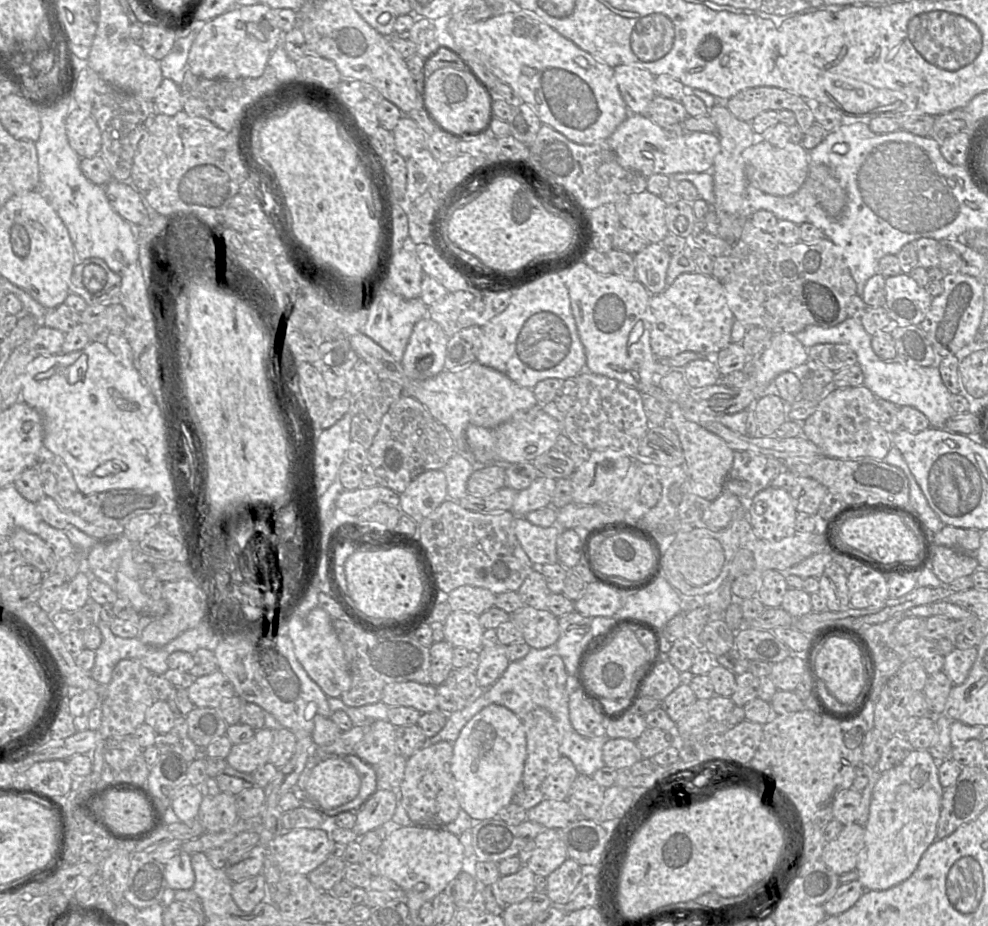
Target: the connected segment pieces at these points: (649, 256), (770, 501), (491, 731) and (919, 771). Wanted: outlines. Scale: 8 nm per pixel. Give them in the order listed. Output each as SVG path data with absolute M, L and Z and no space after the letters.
M650 243L636 255L636 279L642 283L651 295L663 292L671 254L662 243Z
M770 485L743 503L748 519L760 538L780 541L796 533L798 511L789 492Z
M490 705L471 718L453 742L452 775L455 780L457 798L474 822L496 817L498 812L512 803L515 789L522 782L526 760L526 735L523 722L510 709L500 705Z
M912 750L899 764L879 774L864 826L864 846L859 852L856 865L858 881L864 891L887 890L908 879L917 868L924 852L936 841L944 790L939 782L938 764L929 750Z

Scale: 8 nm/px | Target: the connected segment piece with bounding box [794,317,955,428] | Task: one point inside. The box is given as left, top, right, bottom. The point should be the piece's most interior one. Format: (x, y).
(902, 384)

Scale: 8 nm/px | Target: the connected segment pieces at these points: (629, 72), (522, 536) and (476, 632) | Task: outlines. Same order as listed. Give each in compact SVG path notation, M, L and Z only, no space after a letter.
M632 65L614 67L614 78L630 113L643 114L657 96L655 76L648 70Z
M524 517L514 520L514 533L535 567L558 562L556 540L561 531L556 525L545 528L533 525Z
M452 611L444 622L444 641L453 647L479 652L484 630L478 616L464 611Z

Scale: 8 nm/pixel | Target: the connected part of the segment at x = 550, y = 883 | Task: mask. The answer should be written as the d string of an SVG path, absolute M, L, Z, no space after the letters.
M567 858L561 866L547 876L546 894L552 905L565 905L573 896L582 878L582 867Z

